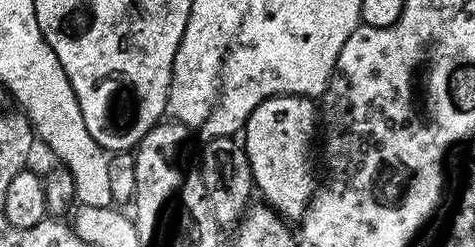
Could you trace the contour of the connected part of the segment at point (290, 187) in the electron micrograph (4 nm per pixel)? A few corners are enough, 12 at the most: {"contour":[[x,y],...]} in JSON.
{"contour":[[269,97],[244,144],[259,194],[301,219],[316,188],[316,105]]}

